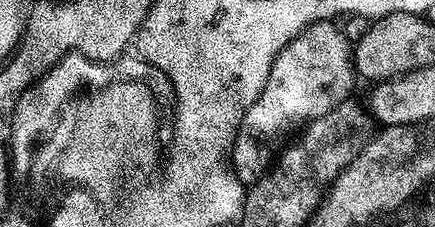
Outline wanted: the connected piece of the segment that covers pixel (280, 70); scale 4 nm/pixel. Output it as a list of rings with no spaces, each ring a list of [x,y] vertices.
[[[319,20],[310,25],[281,50],[278,58],[274,58],[274,66],[270,66],[270,78],[266,78],[262,94],[258,94],[254,106],[246,110],[246,118],[242,118],[240,123],[230,153],[230,171],[245,186],[257,184],[260,177],[269,171],[271,144],[279,136],[322,118],[322,114],[345,103],[351,97],[348,95],[352,92],[352,80],[352,48],[343,31],[330,20]]]

